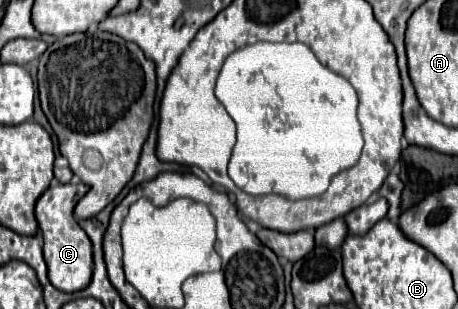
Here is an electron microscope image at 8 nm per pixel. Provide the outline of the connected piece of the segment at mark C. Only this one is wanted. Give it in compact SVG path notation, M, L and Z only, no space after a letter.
M74 176L67 185L55 183L51 185L37 201L35 205L35 217L39 221L39 229L45 237L43 255L49 269L51 283L65 293L75 293L87 287L93 275L93 243L87 237L87 233L79 227L73 209L79 203L79 199L89 191L89 187L82 183L79 177Z

